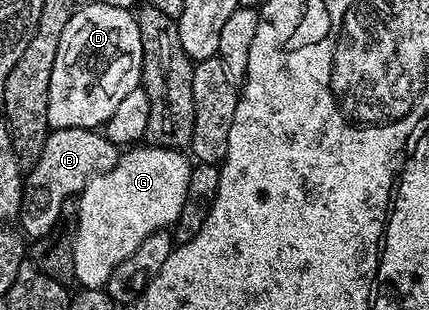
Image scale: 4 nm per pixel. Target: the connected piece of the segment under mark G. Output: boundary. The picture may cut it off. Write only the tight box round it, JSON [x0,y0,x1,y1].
[73,145,192,288]

